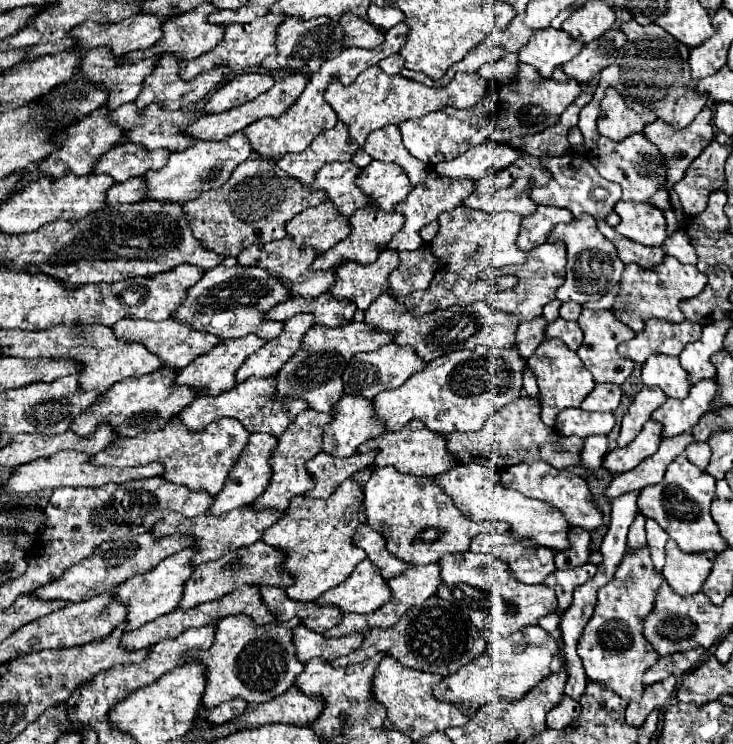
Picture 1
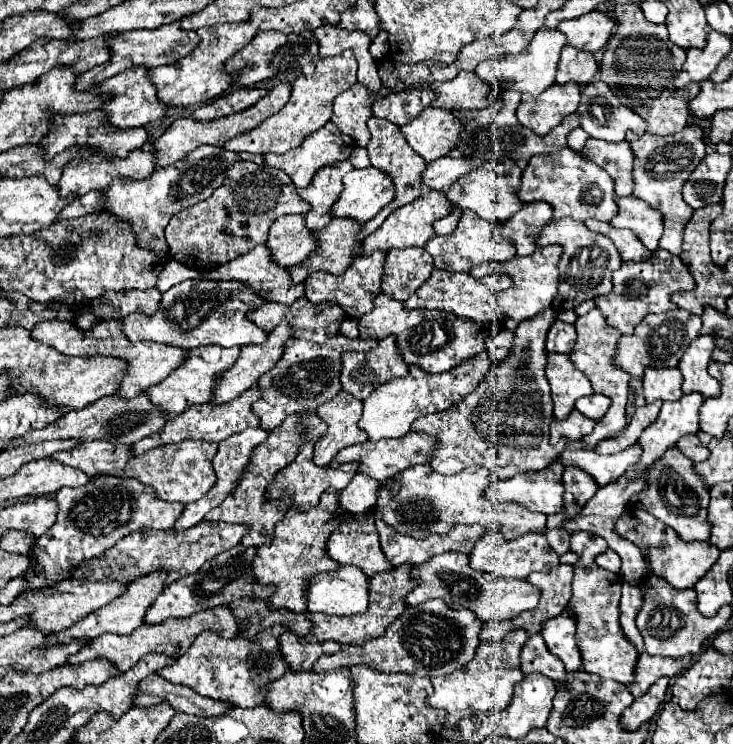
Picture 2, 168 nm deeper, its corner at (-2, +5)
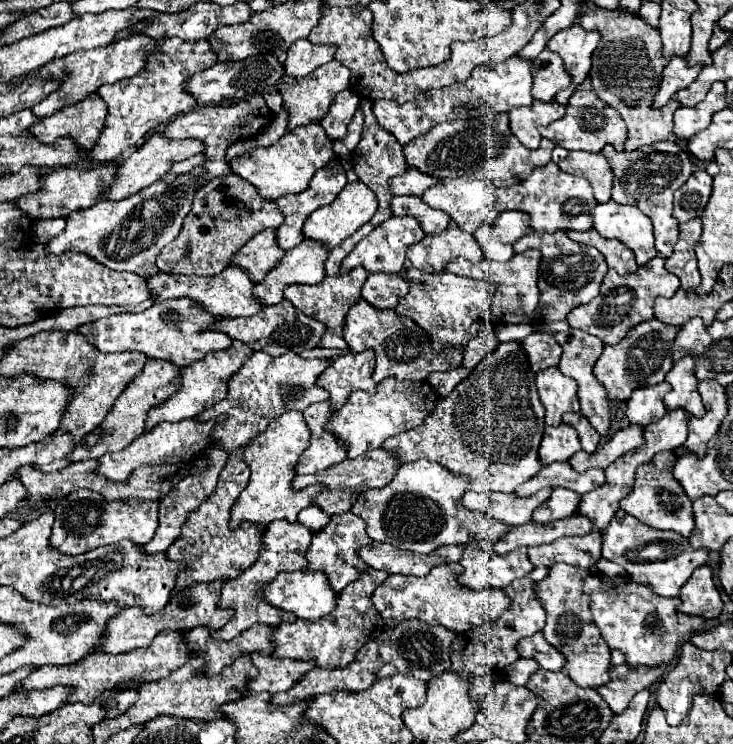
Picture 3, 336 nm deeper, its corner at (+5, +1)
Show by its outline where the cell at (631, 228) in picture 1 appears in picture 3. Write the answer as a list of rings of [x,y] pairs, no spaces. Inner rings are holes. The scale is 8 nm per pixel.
[[[614,200],[598,204],[592,210],[594,228],[604,238],[616,238],[626,244],[634,254],[638,264],[646,264],[658,252],[654,250],[654,230],[646,214],[634,206],[616,204]]]

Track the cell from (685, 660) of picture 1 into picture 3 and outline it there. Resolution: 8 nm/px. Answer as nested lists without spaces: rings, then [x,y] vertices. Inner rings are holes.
[[[614,666],[612,668],[612,680],[598,688],[598,692],[608,700],[608,706],[614,714],[624,712],[628,708],[630,700],[644,688],[650,688],[656,684],[666,672],[666,666],[660,668],[648,668],[648,666]]]

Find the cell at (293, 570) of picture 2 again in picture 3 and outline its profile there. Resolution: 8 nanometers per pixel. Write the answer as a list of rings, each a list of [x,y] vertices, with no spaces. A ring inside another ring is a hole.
[[[276,520],[272,524],[268,524],[266,534],[264,534],[264,550],[260,552],[256,564],[252,564],[250,568],[246,568],[236,580],[226,580],[222,586],[222,596],[220,596],[220,606],[222,608],[234,608],[234,618],[220,628],[218,632],[214,632],[214,638],[220,640],[230,640],[234,636],[238,636],[242,630],[250,628],[256,622],[262,624],[270,624],[270,626],[278,626],[282,622],[292,622],[296,620],[296,616],[292,616],[292,612],[284,612],[272,604],[268,604],[262,596],[260,590],[274,580],[274,576],[278,576],[278,572],[292,572],[292,570],[302,570],[304,566],[308,566],[306,560],[306,552],[310,548],[310,540],[312,540],[314,532],[310,528],[306,528],[302,522],[286,522],[286,520]]]

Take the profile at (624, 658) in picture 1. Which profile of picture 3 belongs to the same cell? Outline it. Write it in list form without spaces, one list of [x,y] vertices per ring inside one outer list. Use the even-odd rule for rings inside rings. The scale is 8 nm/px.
[[[554,564],[550,568],[548,578],[536,582],[536,594],[542,600],[546,608],[546,626],[544,626],[544,638],[556,646],[566,656],[564,672],[576,680],[582,688],[598,688],[602,684],[610,682],[610,648],[604,644],[604,638],[600,636],[592,614],[590,614],[590,596],[582,592],[584,582],[592,576],[590,570],[584,568],[572,568],[568,564]]]

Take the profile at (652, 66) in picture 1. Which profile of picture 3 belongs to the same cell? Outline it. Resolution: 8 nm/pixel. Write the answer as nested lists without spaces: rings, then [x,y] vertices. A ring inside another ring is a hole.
[[[584,10],[578,16],[578,24],[586,30],[600,30],[602,40],[592,54],[592,70],[590,80],[594,92],[608,104],[614,106],[626,126],[628,140],[626,150],[636,150],[646,144],[654,144],[660,140],[670,140],[672,136],[672,112],[654,108],[652,102],[660,90],[662,70],[668,64],[662,56],[660,34],[644,24],[638,14],[628,14],[620,10]]]

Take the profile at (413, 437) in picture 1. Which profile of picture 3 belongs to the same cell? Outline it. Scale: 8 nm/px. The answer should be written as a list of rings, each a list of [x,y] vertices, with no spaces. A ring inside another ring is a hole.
[[[378,448],[378,450],[368,450],[364,456],[358,456],[358,458],[346,458],[342,460],[340,464],[334,464],[334,466],[328,466],[326,470],[322,472],[316,472],[316,474],[308,474],[308,476],[296,476],[294,478],[294,488],[300,490],[308,484],[324,484],[328,490],[324,490],[324,494],[316,496],[316,506],[324,508],[324,512],[328,512],[330,516],[332,514],[342,514],[342,512],[348,512],[356,500],[356,496],[360,496],[362,492],[370,490],[370,488],[384,488],[384,484],[388,484],[394,476],[396,476],[396,470],[402,466],[402,460],[400,456],[392,454],[392,452],[384,452],[384,448]]]

